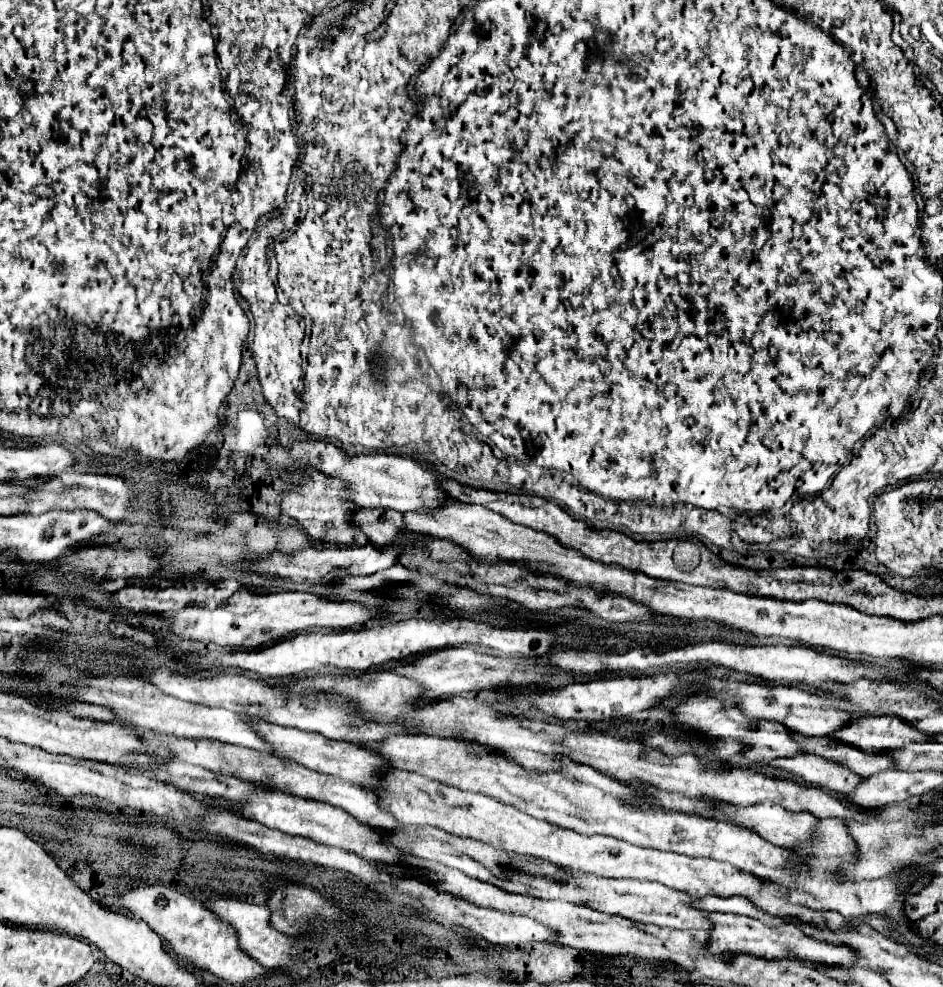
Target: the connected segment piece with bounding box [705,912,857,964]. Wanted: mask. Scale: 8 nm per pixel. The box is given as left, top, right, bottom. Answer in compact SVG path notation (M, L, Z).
M711 912L709 920L713 922L713 930L709 932L709 940L707 940L707 950L711 954L733 954L733 952L749 952L753 956L761 956L767 960L775 960L775 958L799 958L803 962L813 962L813 964L845 964L845 960L849 960L849 964L855 962L855 952L851 948L841 948L835 944L819 944L817 940L809 940L809 936L805 936L797 926L793 924L775 924L775 926L767 926L755 918L749 916L741 916L741 914L719 914L719 912Z

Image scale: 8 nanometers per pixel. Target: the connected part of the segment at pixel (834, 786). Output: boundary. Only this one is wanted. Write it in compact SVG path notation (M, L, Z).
M797 754L793 758L775 758L767 762L767 766L791 772L811 786L827 788L831 792L841 794L851 792L851 788L861 782L861 778L853 776L853 772L847 772L847 768L841 768L839 764L829 764L827 760L809 754Z

